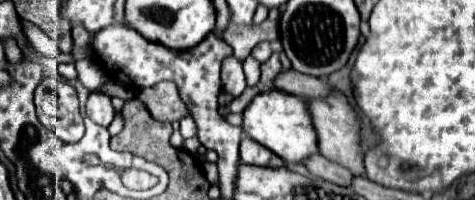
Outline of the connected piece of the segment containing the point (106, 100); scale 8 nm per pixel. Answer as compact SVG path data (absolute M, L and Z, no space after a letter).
M93 91L89 95L89 101L87 101L87 115L95 123L107 127L113 121L113 117L115 117L115 109L111 105L111 97L101 93L101 91Z

